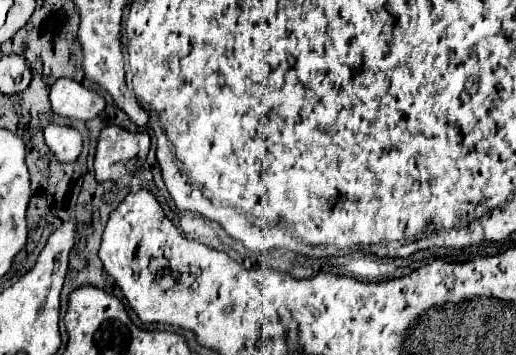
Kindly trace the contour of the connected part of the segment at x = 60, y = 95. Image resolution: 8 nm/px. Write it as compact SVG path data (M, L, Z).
M60 78L50 86L52 110L70 120L88 122L104 110L104 98L74 78Z

